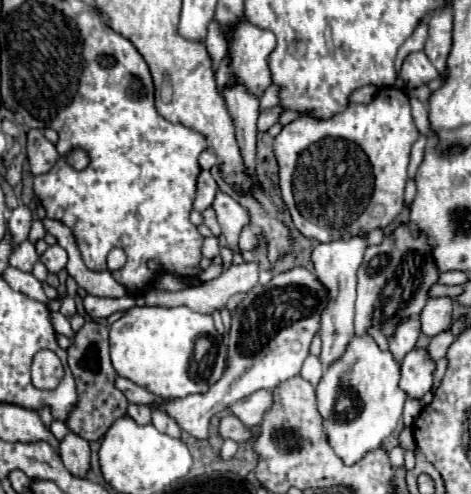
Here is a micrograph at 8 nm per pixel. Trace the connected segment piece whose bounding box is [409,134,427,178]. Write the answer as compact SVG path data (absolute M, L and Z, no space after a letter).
M421 134L421 136L417 138L417 142L413 144L413 148L411 148L411 162L409 162L409 176L411 176L411 178L415 176L421 160L423 160L423 150L425 150L425 146L427 146L427 138Z

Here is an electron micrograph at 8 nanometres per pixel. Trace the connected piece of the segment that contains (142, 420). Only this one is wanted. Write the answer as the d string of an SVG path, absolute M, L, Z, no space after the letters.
M129 404L127 414L129 414L137 424L149 424L149 422L151 422L151 408L149 408L149 406Z

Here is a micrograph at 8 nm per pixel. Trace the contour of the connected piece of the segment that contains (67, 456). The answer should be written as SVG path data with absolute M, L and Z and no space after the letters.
M67 432L67 436L61 440L59 454L61 454L61 460L63 460L65 468L71 474L87 476L89 460L91 460L91 450L89 450L89 442L87 440L79 438L73 432Z

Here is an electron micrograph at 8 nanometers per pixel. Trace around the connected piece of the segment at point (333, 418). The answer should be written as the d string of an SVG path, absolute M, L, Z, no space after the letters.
M353 336L347 352L327 366L317 384L317 408L325 420L323 428L335 454L345 464L355 464L365 452L375 448L390 451L399 445L398 437L405 427L402 413L407 394L399 388L401 364L389 350L381 350L369 336Z

